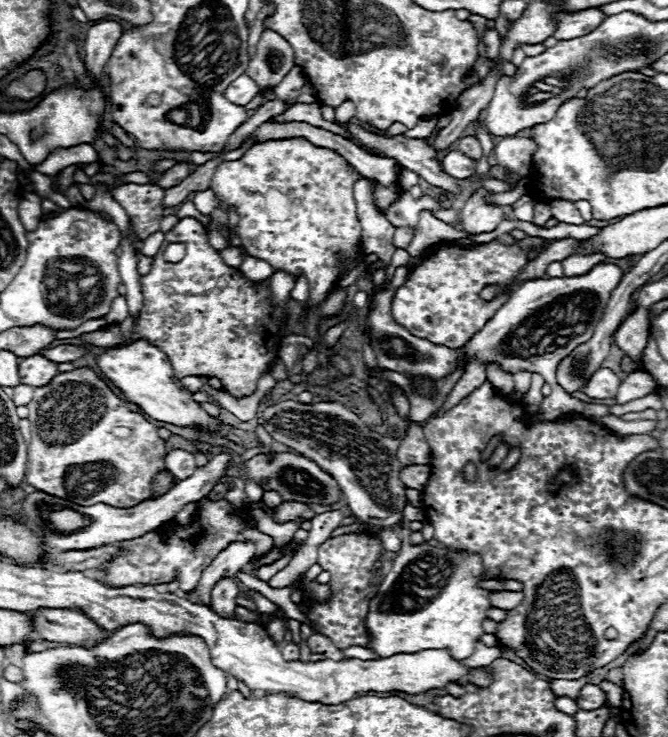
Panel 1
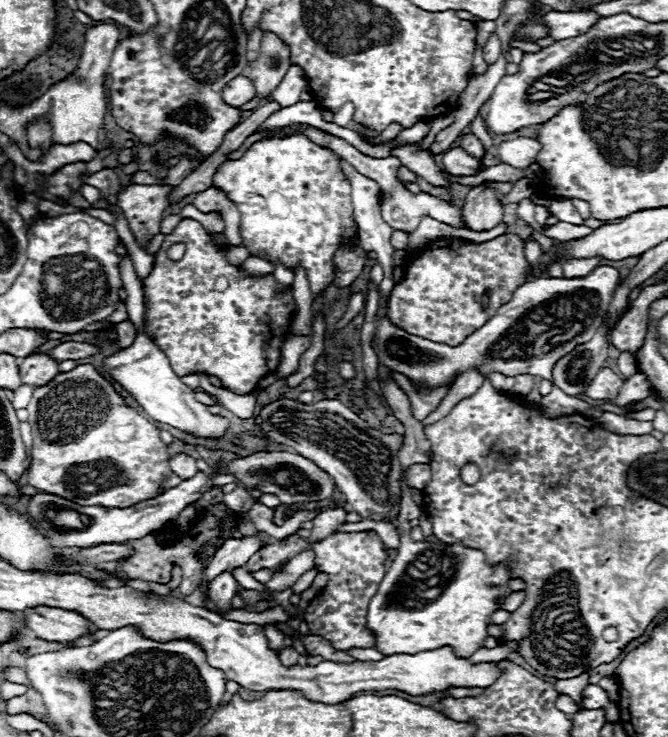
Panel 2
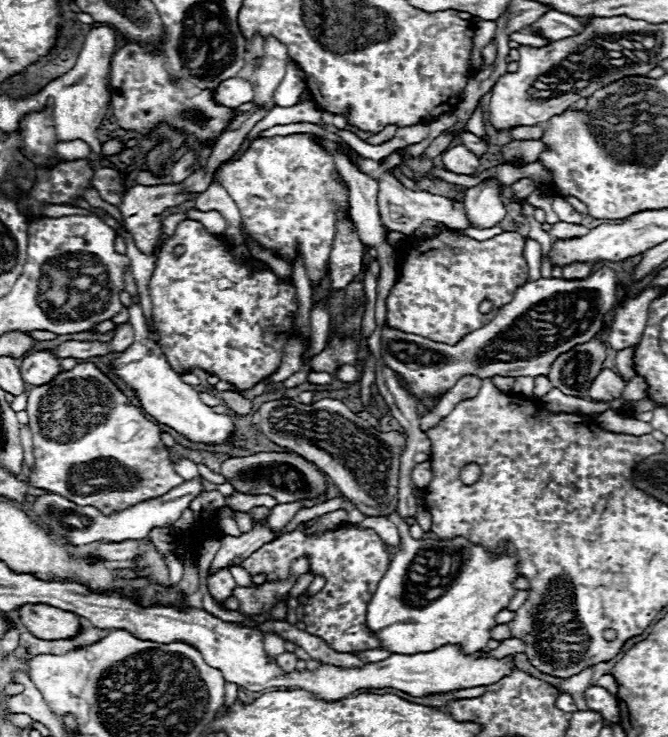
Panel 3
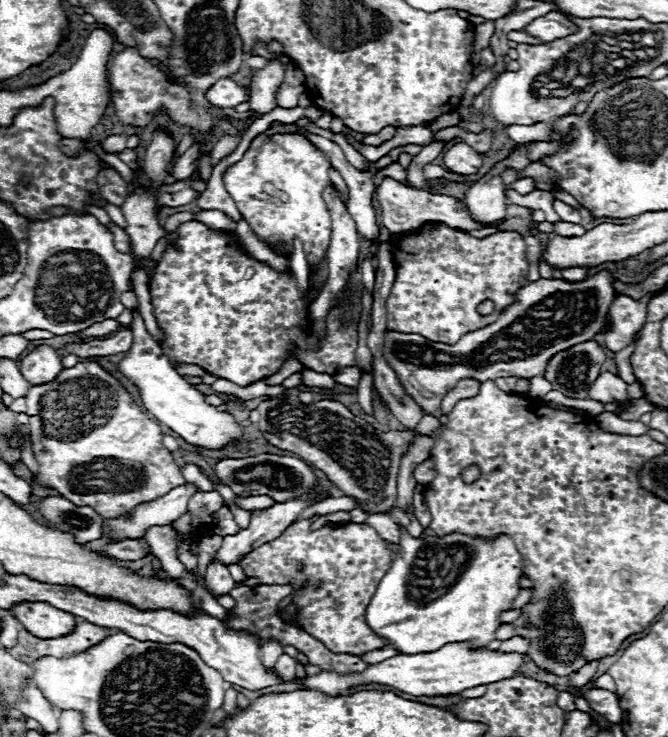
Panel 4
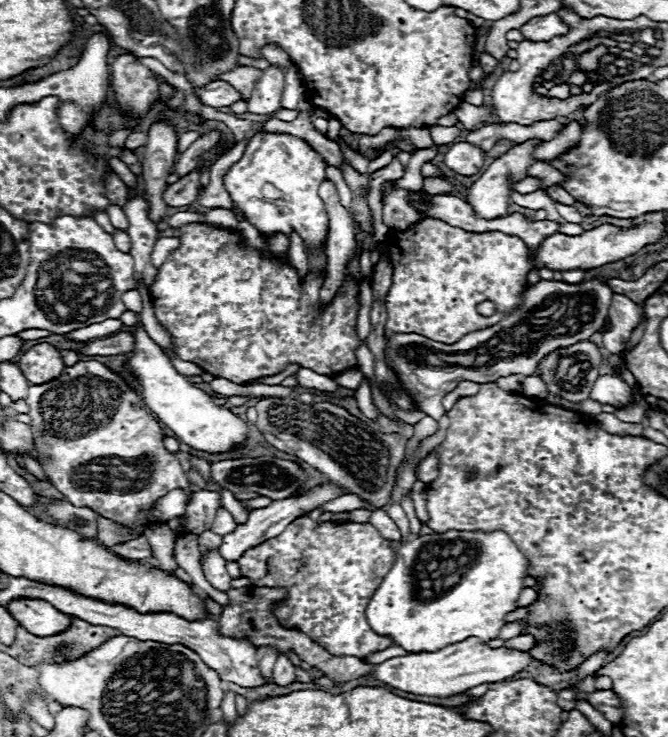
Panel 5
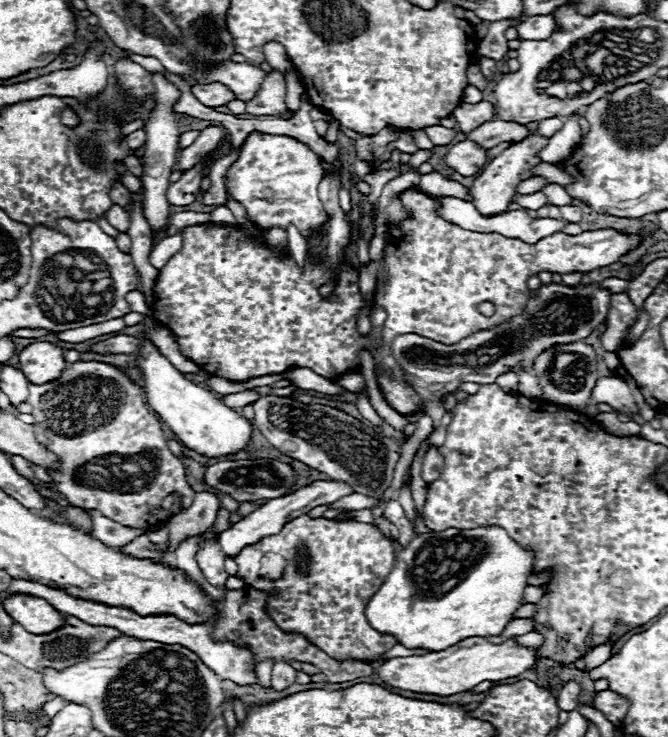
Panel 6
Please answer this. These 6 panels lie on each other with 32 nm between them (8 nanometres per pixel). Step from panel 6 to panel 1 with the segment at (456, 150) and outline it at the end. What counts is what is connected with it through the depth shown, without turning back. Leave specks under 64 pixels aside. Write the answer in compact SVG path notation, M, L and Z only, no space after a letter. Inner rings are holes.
M452 150L450 154L444 156L444 160L442 160L442 170L444 170L448 176L452 176L452 178L462 180L462 178L468 178L468 176L474 176L474 174L476 174L476 162L470 160L468 156Z

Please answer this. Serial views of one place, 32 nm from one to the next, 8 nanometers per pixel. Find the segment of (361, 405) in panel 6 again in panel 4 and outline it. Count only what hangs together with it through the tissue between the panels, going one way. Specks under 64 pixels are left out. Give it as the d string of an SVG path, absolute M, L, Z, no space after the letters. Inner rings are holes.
M362 372L360 384L358 384L358 402L362 406L362 410L366 414L374 414L372 408L372 384L374 384L374 376L370 372Z

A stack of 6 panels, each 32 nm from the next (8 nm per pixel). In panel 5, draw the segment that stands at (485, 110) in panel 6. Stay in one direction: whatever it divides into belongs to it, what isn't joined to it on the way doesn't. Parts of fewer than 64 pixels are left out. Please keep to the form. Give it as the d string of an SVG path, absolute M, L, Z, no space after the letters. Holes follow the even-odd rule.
M460 104L454 114L458 116L458 122L462 124L462 128L472 130L474 126L480 126L488 116L490 116L490 108L488 106L472 106L472 104Z

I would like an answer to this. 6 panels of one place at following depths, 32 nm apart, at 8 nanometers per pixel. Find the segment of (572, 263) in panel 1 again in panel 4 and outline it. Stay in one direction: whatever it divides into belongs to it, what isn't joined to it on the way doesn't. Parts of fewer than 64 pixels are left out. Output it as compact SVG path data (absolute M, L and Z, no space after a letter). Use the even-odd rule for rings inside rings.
M572 266L562 270L562 278L568 278L568 282L580 282L580 278L586 278L588 268L586 266Z

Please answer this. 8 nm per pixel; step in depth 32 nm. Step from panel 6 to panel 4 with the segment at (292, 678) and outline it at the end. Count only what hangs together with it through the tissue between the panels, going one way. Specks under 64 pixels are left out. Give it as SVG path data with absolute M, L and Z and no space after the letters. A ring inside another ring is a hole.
M282 654L278 660L276 660L276 670L280 674L280 678L292 678L292 674L296 672L296 660L288 654Z

